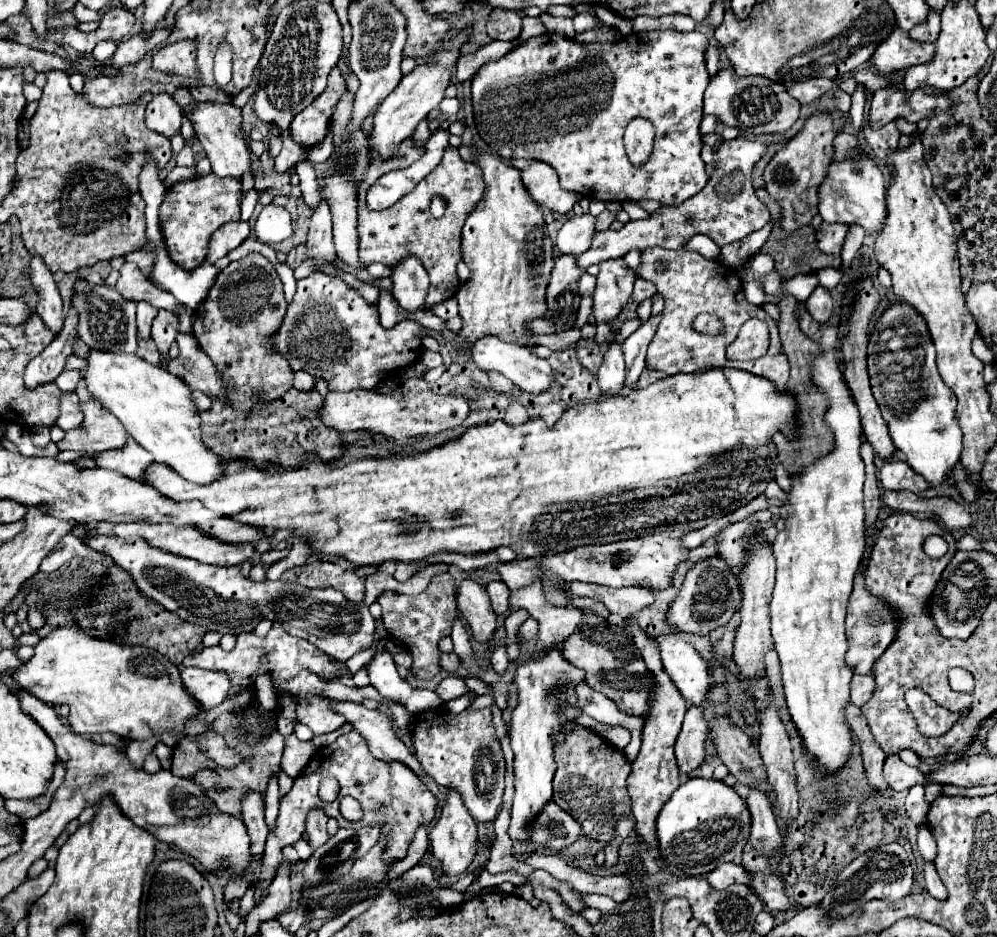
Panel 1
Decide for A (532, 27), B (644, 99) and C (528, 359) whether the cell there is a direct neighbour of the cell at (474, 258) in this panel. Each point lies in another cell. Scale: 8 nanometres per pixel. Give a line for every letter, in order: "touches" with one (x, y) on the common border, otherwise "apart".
A: apart
B: touches (500, 157)
C: touches (499, 338)

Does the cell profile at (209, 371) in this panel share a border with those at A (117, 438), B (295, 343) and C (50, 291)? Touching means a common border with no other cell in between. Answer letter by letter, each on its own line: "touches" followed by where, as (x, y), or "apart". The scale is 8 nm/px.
A: apart
B: apart
C: apart

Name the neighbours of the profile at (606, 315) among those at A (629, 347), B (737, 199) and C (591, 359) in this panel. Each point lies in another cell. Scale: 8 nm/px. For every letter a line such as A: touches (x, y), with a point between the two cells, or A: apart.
A: apart
B: touches (610, 259)
C: apart

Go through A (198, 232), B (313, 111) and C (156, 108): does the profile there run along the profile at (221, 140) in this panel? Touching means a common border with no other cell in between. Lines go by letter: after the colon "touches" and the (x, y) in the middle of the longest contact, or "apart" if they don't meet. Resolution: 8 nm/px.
A: touches (225, 176)
B: apart
C: touches (176, 103)

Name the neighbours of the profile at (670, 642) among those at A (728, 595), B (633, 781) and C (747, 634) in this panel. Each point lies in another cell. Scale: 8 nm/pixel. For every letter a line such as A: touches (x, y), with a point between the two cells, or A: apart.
A: touches (676, 630)
B: touches (668, 674)
C: apart

